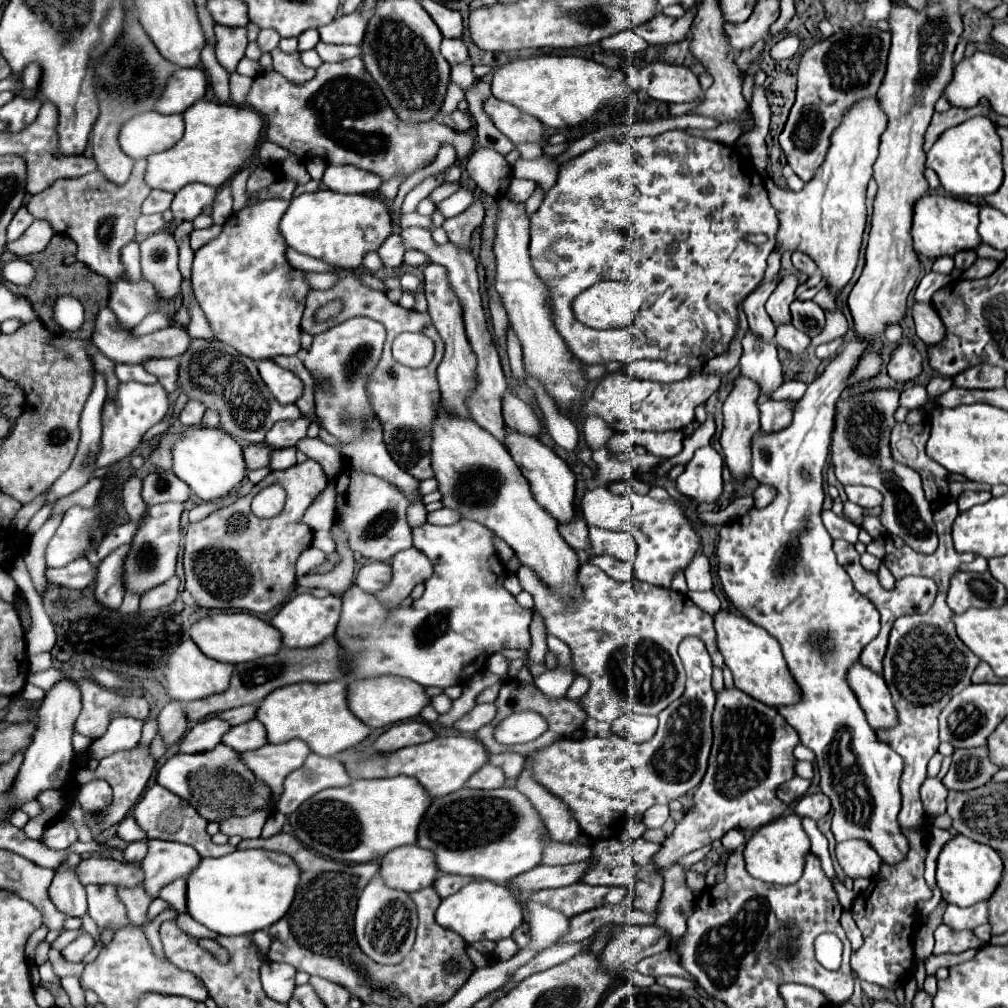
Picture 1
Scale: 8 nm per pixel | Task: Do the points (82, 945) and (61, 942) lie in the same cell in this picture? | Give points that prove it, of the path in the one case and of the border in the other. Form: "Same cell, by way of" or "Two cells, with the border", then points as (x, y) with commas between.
Two cells, with the border (61, 952), (70, 942), (76, 940), (81, 929)

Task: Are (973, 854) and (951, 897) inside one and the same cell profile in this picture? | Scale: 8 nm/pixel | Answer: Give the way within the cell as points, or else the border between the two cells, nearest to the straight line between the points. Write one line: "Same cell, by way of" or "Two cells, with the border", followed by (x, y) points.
Same cell, by way of (968, 876), (954, 888)

